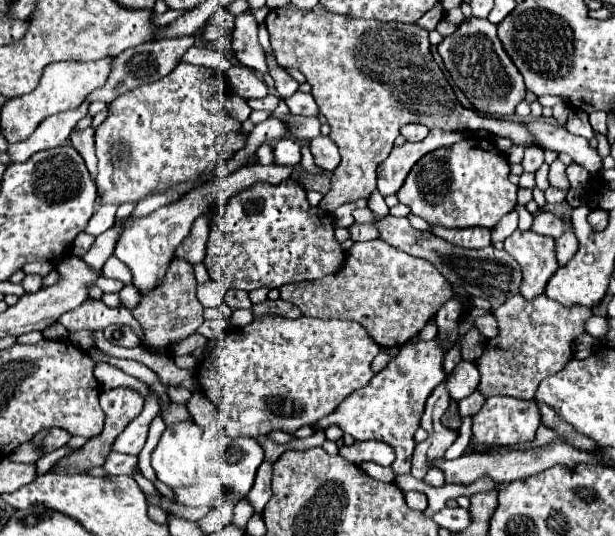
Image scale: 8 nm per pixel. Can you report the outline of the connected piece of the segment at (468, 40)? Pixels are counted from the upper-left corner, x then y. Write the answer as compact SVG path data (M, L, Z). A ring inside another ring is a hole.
M471 18L459 24L457 32L447 36L437 46L447 72L461 92L469 98L475 110L491 116L511 116L515 106L525 100L525 82L501 42L497 40L497 26L483 18Z

